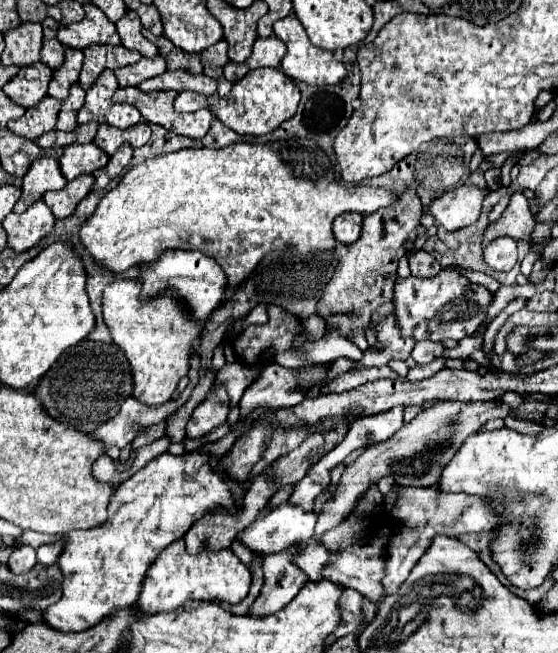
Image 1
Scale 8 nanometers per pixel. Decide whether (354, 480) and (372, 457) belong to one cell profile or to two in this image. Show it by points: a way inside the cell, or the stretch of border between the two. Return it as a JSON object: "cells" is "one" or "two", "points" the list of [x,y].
{"cells":"one","points":[[364,469]]}

